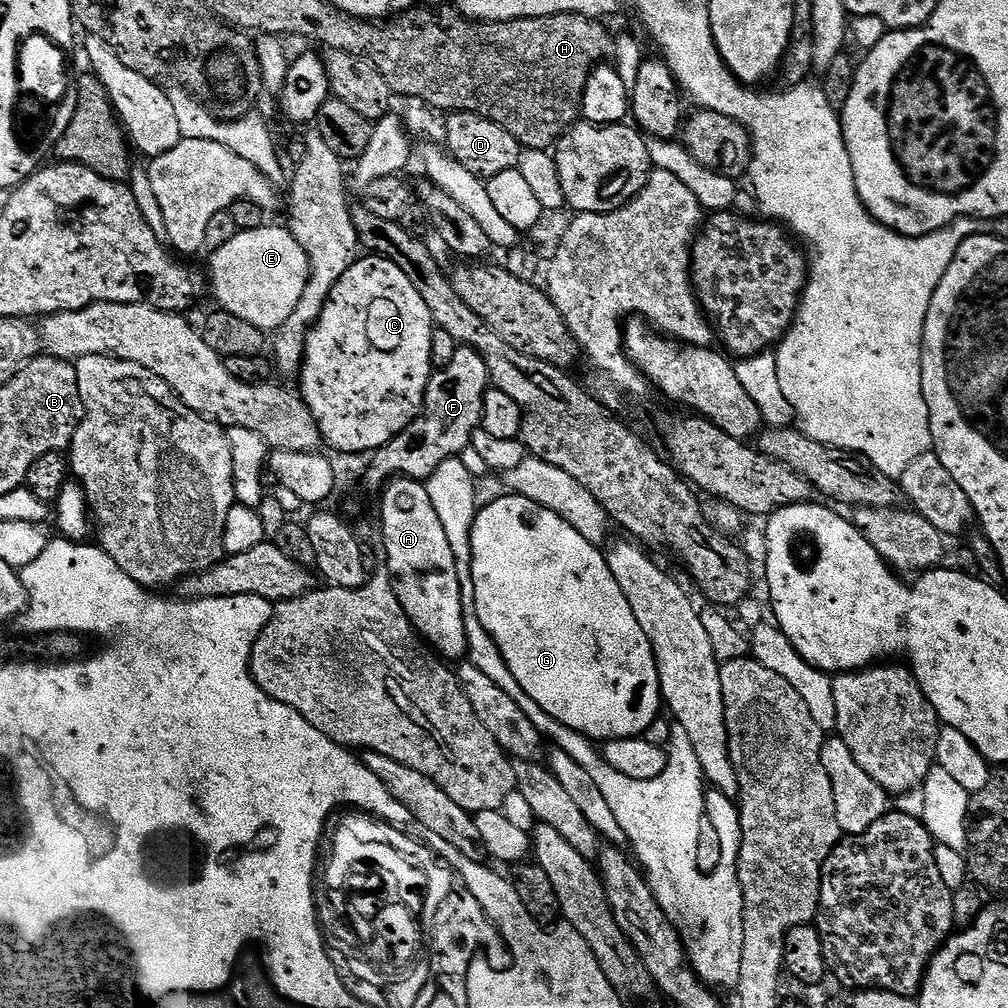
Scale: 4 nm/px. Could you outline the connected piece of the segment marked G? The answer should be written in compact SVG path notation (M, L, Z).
M519 498L508 499L512 500L492 500L485 508L483 505L477 511L476 521L472 527L472 577L478 619L482 621L482 626L486 626L490 638L494 638L498 650L502 650L502 658L506 658L514 678L518 678L518 686L522 686L528 697L538 702L538 706L542 706L542 710L550 714L550 718L562 722L562 726L588 737L593 742L643 736L646 728L662 712L658 666L650 642L642 626L638 626L638 618L634 618L634 610L630 610L630 606L624 602L622 590L616 587L614 574L610 574L607 563L602 562L601 549L586 542L582 534L574 530L574 526L561 522L550 510L538 506L538 502Z

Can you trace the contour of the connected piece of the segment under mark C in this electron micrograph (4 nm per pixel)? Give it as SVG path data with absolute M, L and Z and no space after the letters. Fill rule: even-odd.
M375 254L357 260L338 286L330 290L330 298L316 325L308 331L304 365L298 377L298 395L310 414L314 414L320 439L336 452L365 452L385 448L422 410L428 380L433 374L431 334L434 325L426 302L414 290L410 278Z

